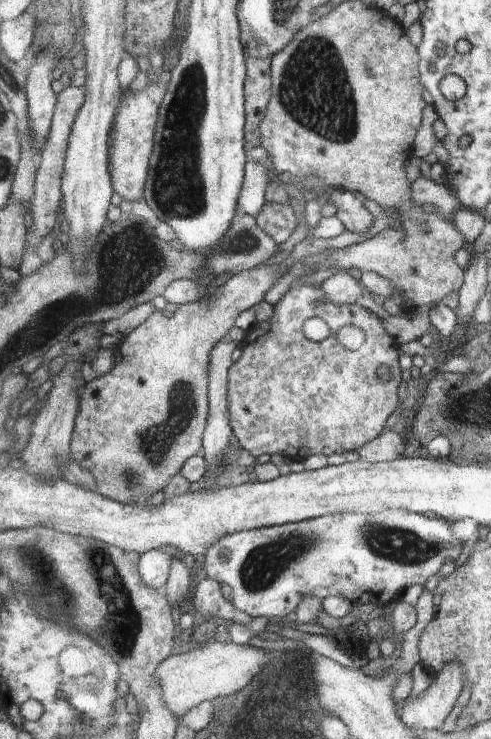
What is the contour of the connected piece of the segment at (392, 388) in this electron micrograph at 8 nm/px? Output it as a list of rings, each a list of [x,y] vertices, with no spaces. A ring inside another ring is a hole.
[[[297,280],[273,306],[272,316],[246,331],[248,336],[242,341],[243,355],[231,368],[229,402],[235,436],[252,456],[283,454],[285,458],[304,461],[314,454],[330,456],[356,452],[367,442],[374,441],[384,430],[386,418],[398,406],[396,392],[400,384],[400,366],[398,346],[394,346],[396,340],[386,334],[374,313],[358,303],[337,305],[324,301],[324,292],[320,287]],[[312,317],[322,318],[330,327],[330,336],[322,342],[312,342],[303,333],[304,321]],[[346,325],[357,325],[366,334],[366,340],[358,352],[350,352],[336,340],[336,332]],[[384,365],[392,371],[392,378],[388,382],[379,382],[377,370]]]

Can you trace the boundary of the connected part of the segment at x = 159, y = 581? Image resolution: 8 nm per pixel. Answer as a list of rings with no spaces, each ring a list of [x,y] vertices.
[[[151,550],[141,555],[143,579],[154,588],[164,590],[173,569],[173,556],[164,550]]]

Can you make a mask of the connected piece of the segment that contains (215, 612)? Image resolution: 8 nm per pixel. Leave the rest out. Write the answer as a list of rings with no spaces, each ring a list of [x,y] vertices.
[[[208,576],[194,587],[194,603],[203,619],[225,618],[234,623],[247,625],[253,617],[241,611],[232,601],[222,594],[222,582]]]

